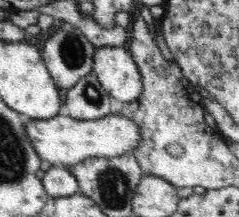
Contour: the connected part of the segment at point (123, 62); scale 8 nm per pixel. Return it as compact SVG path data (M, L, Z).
M96 47L92 71L98 76L102 90L122 103L132 103L142 95L142 74L127 48Z

